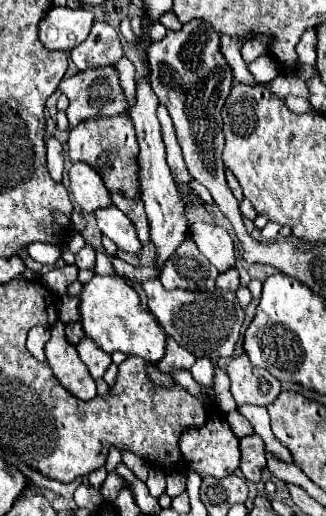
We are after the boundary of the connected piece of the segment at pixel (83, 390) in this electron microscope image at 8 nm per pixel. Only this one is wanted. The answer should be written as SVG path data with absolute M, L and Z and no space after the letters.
M57 320L51 328L51 340L45 344L45 354L53 374L67 392L79 400L91 400L97 396L95 380L81 362L75 346L67 342L65 324L61 320Z

